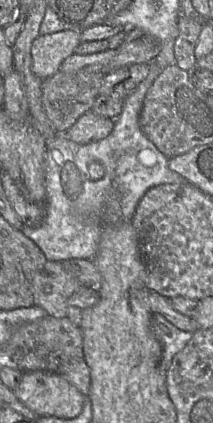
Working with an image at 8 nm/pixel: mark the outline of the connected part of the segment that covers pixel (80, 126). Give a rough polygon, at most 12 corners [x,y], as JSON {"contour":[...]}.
{"contour":[[91,111],[64,134],[78,144],[109,136],[115,119]]}

